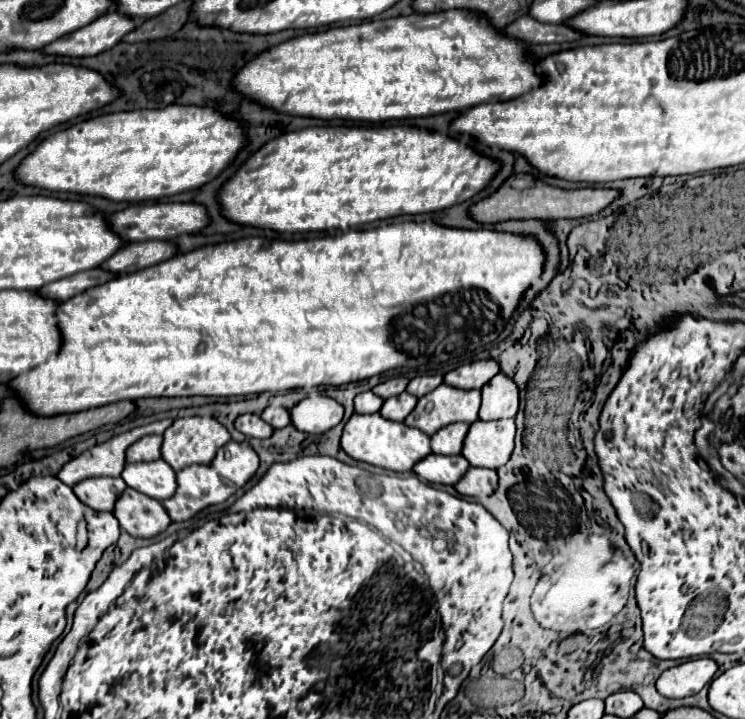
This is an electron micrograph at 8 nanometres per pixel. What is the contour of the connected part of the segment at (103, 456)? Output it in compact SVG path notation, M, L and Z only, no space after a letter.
M159 420L135 430L129 430L125 434L119 434L103 444L97 444L89 450L85 450L83 454L75 456L73 460L69 460L61 472L57 474L57 478L61 482L65 482L67 486L75 486L77 482L85 480L85 478L95 478L95 476L119 476L123 472L125 466L125 450L137 442L139 438L143 438L145 434L163 434L173 420Z

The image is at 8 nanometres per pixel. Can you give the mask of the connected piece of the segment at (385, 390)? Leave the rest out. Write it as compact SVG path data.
M395 376L395 378L391 378L391 380L387 380L387 382L383 382L383 384L379 384L379 386L375 386L373 388L373 392L379 396L379 398L391 398L391 396L399 396L401 392L405 392L405 388L407 388L407 378L405 376Z

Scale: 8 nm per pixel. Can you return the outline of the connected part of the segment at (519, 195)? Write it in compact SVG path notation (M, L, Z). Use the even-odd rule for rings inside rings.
M513 174L507 178L497 192L479 200L469 208L469 216L479 224L497 224L507 220L559 220L559 218L583 218L601 212L617 198L617 190L607 188L577 188L577 190L561 190L543 184L531 174Z

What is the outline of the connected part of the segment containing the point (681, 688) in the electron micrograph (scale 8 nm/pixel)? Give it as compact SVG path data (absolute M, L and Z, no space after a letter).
M713 658L687 660L679 666L665 670L657 680L657 690L667 698L693 696L713 680L717 668L719 666Z

